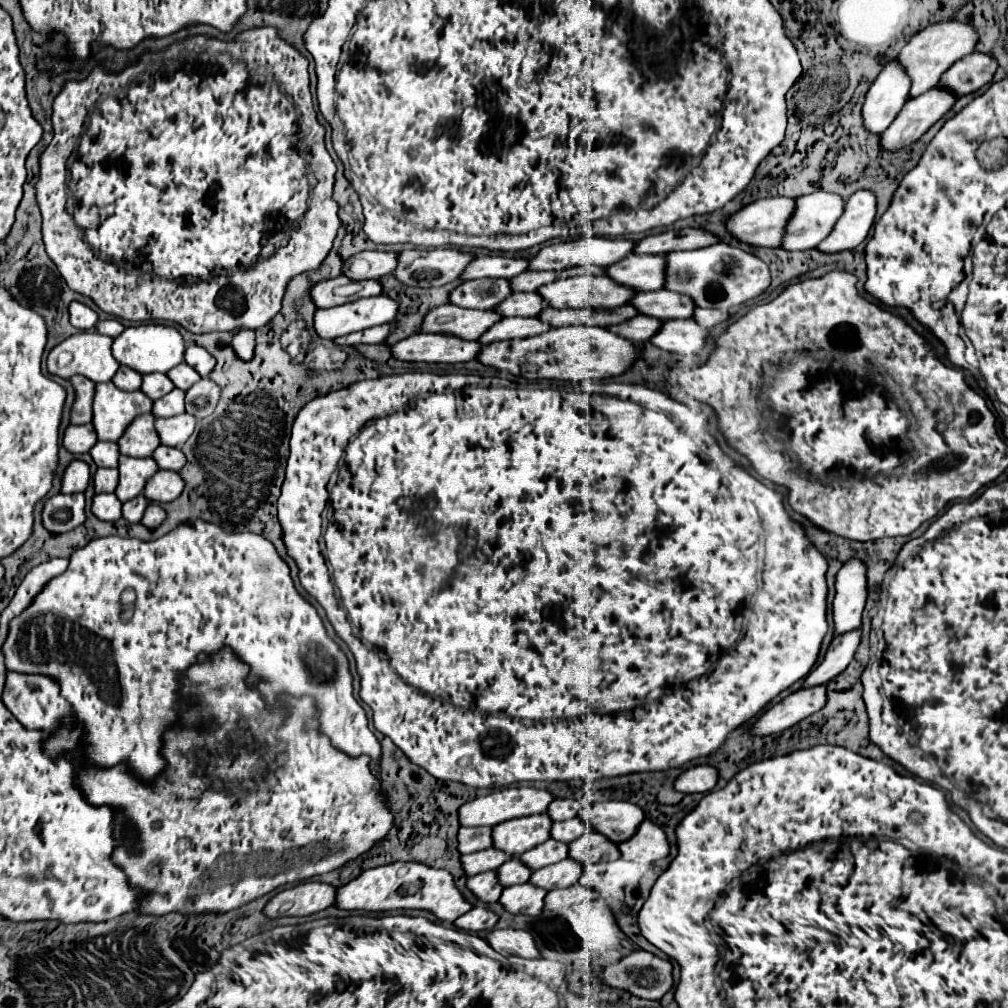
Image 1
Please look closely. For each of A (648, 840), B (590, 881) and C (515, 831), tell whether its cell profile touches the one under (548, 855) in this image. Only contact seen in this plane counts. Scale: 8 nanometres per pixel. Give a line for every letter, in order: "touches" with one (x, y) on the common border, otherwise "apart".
A: apart
B: apart
C: touches (534, 847)

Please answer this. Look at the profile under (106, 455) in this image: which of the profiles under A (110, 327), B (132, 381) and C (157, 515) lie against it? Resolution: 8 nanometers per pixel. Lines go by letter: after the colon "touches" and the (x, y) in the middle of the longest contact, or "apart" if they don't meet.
A: apart
B: apart
C: apart

